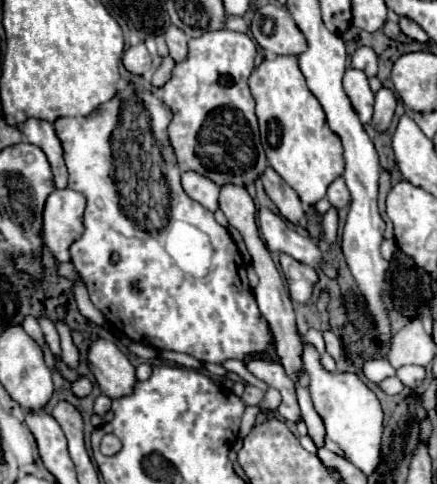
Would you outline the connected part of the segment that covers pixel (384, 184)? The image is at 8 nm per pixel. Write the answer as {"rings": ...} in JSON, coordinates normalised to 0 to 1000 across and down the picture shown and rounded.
{"rings":[[[874,353],[874,362],[870,362],[870,403],[865,403],[865,428],[870,428],[874,440],[879,440],[879,411],[883,411],[888,395],[892,395],[892,357]]]}

